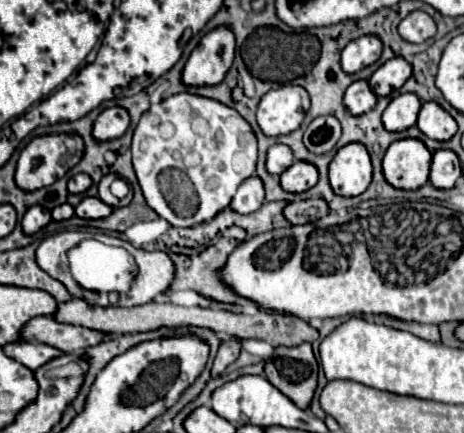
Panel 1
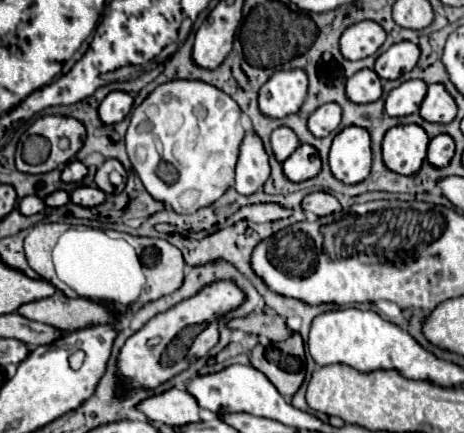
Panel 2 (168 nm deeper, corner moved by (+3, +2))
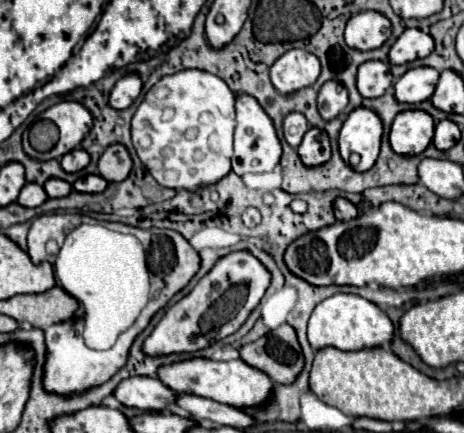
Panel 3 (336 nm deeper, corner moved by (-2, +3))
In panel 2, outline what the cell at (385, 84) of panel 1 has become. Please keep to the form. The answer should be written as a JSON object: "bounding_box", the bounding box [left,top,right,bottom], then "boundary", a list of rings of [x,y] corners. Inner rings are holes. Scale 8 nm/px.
{"bounding_box":[375,41,421,81],"boundary":[[[399,41],[377,57],[375,71],[381,79],[395,81],[403,73],[409,73],[417,65],[419,57],[421,57],[419,45],[415,45],[411,41]]]}

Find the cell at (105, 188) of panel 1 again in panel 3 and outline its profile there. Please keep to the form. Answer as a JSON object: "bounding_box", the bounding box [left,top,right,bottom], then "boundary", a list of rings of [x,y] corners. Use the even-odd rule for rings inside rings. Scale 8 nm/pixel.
{"bounding_box":[98,144,132,182],"boundary":[[[112,144],[104,150],[98,162],[98,174],[108,182],[122,182],[132,170],[132,158],[122,144]]]}

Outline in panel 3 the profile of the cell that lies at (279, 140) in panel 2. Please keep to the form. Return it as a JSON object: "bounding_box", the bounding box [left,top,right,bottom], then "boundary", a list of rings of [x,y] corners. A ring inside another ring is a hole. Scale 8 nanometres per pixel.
{"bounding_box":[284,112,310,148],"boundary":[[[292,112],[284,118],[284,138],[292,148],[298,148],[304,134],[310,130],[308,120],[304,120],[304,116],[300,116],[298,112]]]}

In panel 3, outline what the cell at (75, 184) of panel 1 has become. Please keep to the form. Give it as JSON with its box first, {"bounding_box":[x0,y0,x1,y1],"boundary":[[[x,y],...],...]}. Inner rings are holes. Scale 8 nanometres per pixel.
{"bounding_box":[60,148,90,174],"boundary":[[[76,148],[76,150],[68,152],[66,156],[62,156],[60,164],[62,164],[62,168],[64,168],[66,172],[74,174],[74,172],[80,172],[80,170],[84,170],[84,168],[90,164],[90,156],[88,156],[88,152],[86,152],[86,150],[82,150],[82,148]]]}

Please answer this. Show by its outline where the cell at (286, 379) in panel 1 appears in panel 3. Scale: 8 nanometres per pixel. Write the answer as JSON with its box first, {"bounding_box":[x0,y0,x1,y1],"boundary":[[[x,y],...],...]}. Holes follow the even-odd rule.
{"bounding_box":[240,324,304,384],"boundary":[[[282,324],[260,340],[242,346],[240,356],[246,364],[266,372],[274,384],[292,384],[304,368],[302,348],[290,324]]]}

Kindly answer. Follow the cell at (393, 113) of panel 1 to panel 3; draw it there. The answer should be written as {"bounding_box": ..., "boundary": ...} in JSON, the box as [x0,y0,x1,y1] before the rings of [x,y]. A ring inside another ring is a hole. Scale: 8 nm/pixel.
{"bounding_box":[394,66,440,104],"boundary":[[[426,66],[408,70],[394,86],[396,100],[404,104],[418,104],[428,100],[436,88],[438,76],[440,74],[434,68],[426,68]]]}

